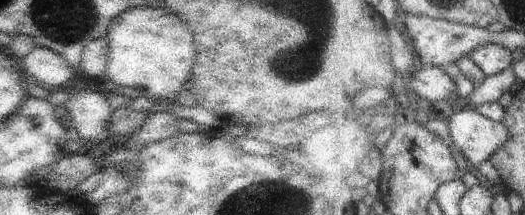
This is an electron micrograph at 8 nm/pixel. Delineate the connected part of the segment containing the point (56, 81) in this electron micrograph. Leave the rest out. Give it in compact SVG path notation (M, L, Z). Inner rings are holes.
M35 47L25 58L22 58L24 71L31 81L47 86L63 86L73 78L75 72L67 60L54 50Z

